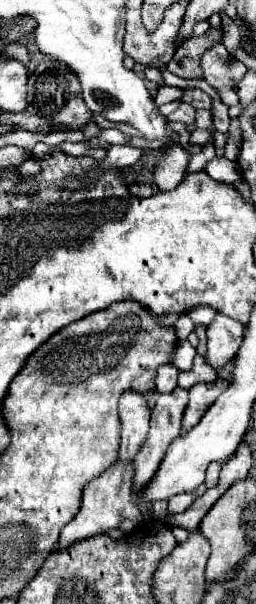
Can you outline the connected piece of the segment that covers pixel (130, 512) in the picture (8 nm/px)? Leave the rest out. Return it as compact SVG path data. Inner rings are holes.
M116 459L112 467L108 467L102 475L90 479L90 483L86 483L86 487L82 489L82 505L78 515L60 533L60 547L68 547L80 539L98 535L104 529L116 529L122 519L132 519L134 523L140 523L142 513L132 497L132 477L134 477L134 461L118 463Z

